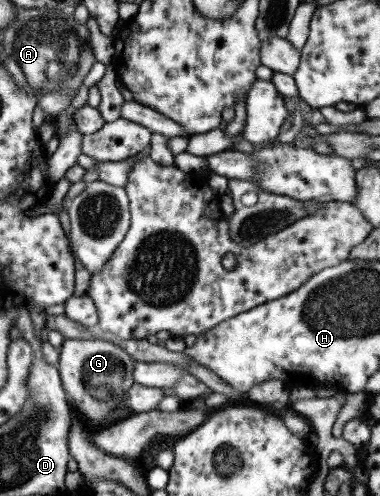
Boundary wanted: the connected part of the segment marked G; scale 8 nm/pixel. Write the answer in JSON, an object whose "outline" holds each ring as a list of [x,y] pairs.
{"outline":[[[63,337],[56,366],[72,413],[78,414],[88,424],[112,416],[116,408],[122,407],[120,399],[133,383],[134,362],[124,350],[110,341]]]}

